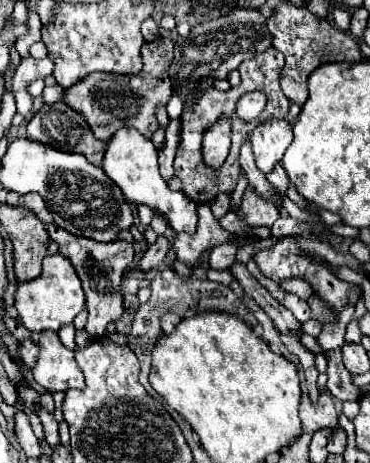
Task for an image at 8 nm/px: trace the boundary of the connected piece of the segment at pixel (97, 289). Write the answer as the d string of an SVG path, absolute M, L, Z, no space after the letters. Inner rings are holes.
M54 223L46 225L46 231L52 241L58 243L60 255L68 257L82 281L84 293L86 293L86 309L88 309L88 323L86 331L92 337L102 337L106 335L106 325L110 321L116 321L122 315L122 297L120 297L120 283L122 283L122 273L128 267L128 263L134 257L132 243L128 241L112 241L112 243L96 243L88 237L78 237L62 227L56 227Z

